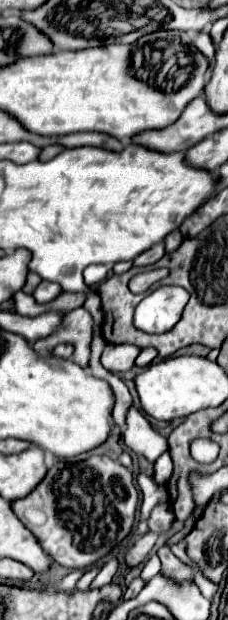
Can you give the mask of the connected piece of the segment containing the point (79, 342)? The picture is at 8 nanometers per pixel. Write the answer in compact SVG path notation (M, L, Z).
M85 307L73 309L65 315L61 327L51 337L35 341L33 349L37 353L47 353L57 343L69 343L69 345L73 345L71 359L77 365L81 365L83 369L87 369L87 361L89 361L89 355L91 355L91 337L93 337L91 335L91 325L93 325L91 313L87 313Z

